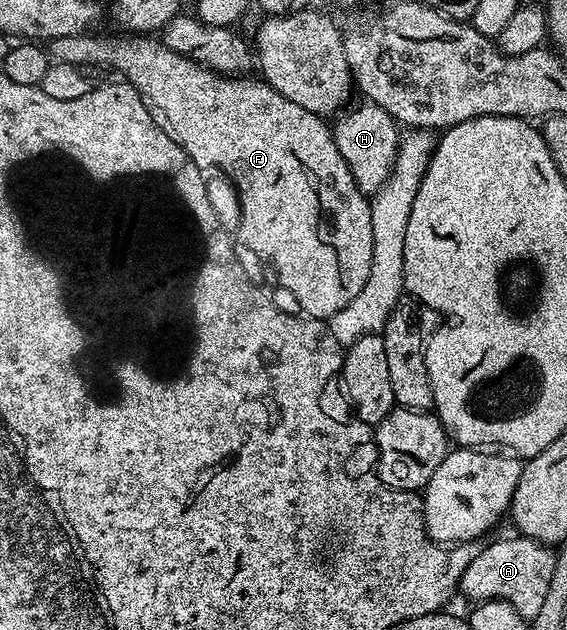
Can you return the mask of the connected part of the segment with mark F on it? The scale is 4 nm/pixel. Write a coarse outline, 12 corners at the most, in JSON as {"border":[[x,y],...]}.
{"border":[[156,36],[51,38],[113,66],[201,168],[309,318],[346,308],[320,184],[325,119]]}

